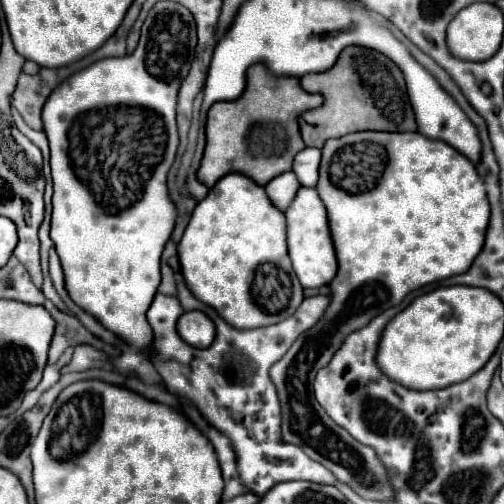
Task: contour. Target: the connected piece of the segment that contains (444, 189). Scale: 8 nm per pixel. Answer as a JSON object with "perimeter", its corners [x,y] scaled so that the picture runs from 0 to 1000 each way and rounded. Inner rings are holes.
{"perimeter":[[[694,262],[675,274],[655,274],[639,290],[631,341],[627,381],[647,409],[651,452],[671,512],[671,544],[655,560],[659,595],[627,647],[595,663],[575,694],[536,730],[536,750],[560,806],[560,869],[639,917],[675,956],[687,956],[710,980],[722,980],[722,988],[758,992],[778,980],[766,929],[738,889],[714,881],[655,833],[623,790],[623,746],[659,714],[663,694],[679,687],[690,663],[730,647],[762,615],[790,607],[810,579],[925,540],[948,496],[956,496],[972,405],[964,401],[964,377],[940,325],[885,282],[853,278],[829,262]]]}

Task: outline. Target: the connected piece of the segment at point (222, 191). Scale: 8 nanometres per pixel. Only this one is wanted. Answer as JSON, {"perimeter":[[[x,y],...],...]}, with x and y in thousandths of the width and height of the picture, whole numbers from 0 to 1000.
{"perimeter":[[[456,345],[433,357],[425,373],[417,373],[413,389],[393,401],[353,484],[353,516],[381,587],[425,611],[456,647],[472,655],[536,647],[575,631],[599,599],[599,567],[567,500],[563,425],[532,401],[524,373],[504,369],[504,361],[496,361],[496,353],[480,353],[480,345]]]}

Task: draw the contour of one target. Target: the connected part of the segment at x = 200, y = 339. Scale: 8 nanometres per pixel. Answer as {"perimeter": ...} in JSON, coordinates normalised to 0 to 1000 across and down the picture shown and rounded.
{"perimeter":[[[365,619],[349,643],[349,655],[357,671],[385,687],[385,690],[409,690],[425,675],[425,643],[413,627],[401,619]]]}

